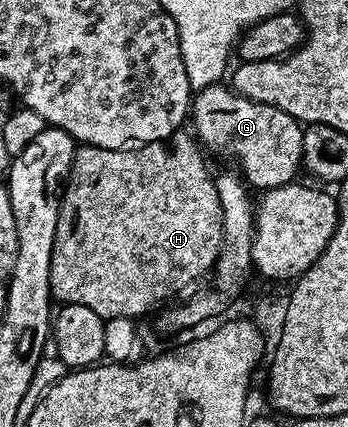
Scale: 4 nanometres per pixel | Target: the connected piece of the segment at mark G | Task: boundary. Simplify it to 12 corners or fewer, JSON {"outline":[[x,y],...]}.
{"outline":[[215,83],[192,97],[197,140],[247,186],[303,168],[292,115]]}

